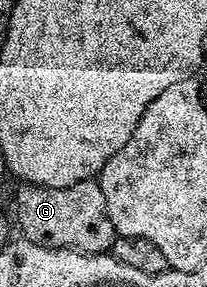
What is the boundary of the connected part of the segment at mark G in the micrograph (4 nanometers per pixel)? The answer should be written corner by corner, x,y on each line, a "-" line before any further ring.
99,180
74,183
70,187
42,187
27,183
19,186
16,193
16,221
20,224
19,236
25,241
47,249
69,249
75,253
104,255
116,242
117,232
106,211
106,195
102,195

